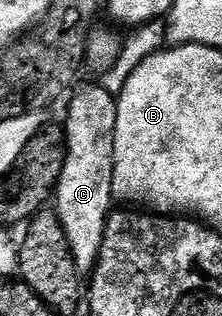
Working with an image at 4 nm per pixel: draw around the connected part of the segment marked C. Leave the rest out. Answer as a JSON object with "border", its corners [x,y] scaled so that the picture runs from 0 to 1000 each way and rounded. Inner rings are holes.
{"border":[[[423,263],[356,266],[320,291],[297,383],[288,380],[297,503],[243,633],[261,696],[288,718],[333,829],[351,858],[378,870],[419,861],[428,832],[441,829],[477,693],[514,642],[500,598],[532,326],[527,310],[450,263]]]}

